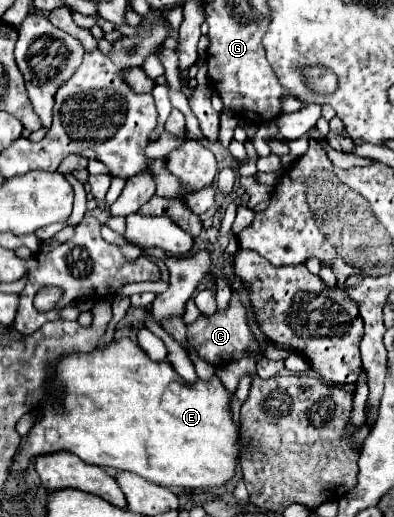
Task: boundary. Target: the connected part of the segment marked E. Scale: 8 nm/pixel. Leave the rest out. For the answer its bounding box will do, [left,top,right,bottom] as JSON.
[21,338,243,488]

